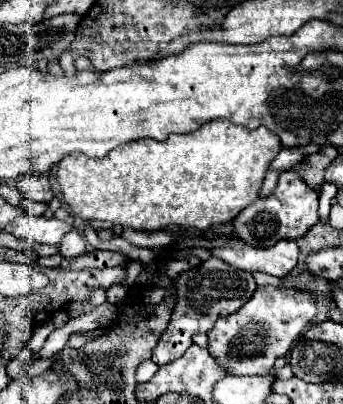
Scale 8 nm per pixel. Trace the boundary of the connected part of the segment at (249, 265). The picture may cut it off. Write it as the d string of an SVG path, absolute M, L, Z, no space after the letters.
M235 237L227 247L213 249L211 253L237 269L263 271L281 279L295 269L301 251L295 241L279 241L267 249L253 249Z

